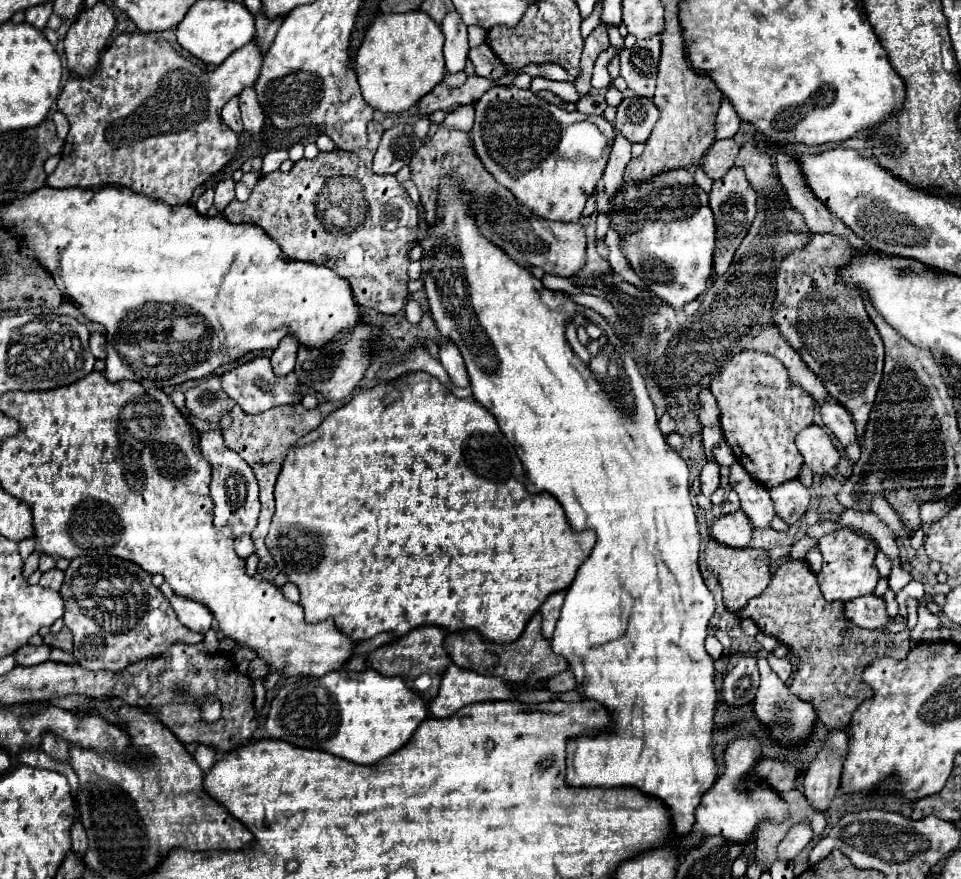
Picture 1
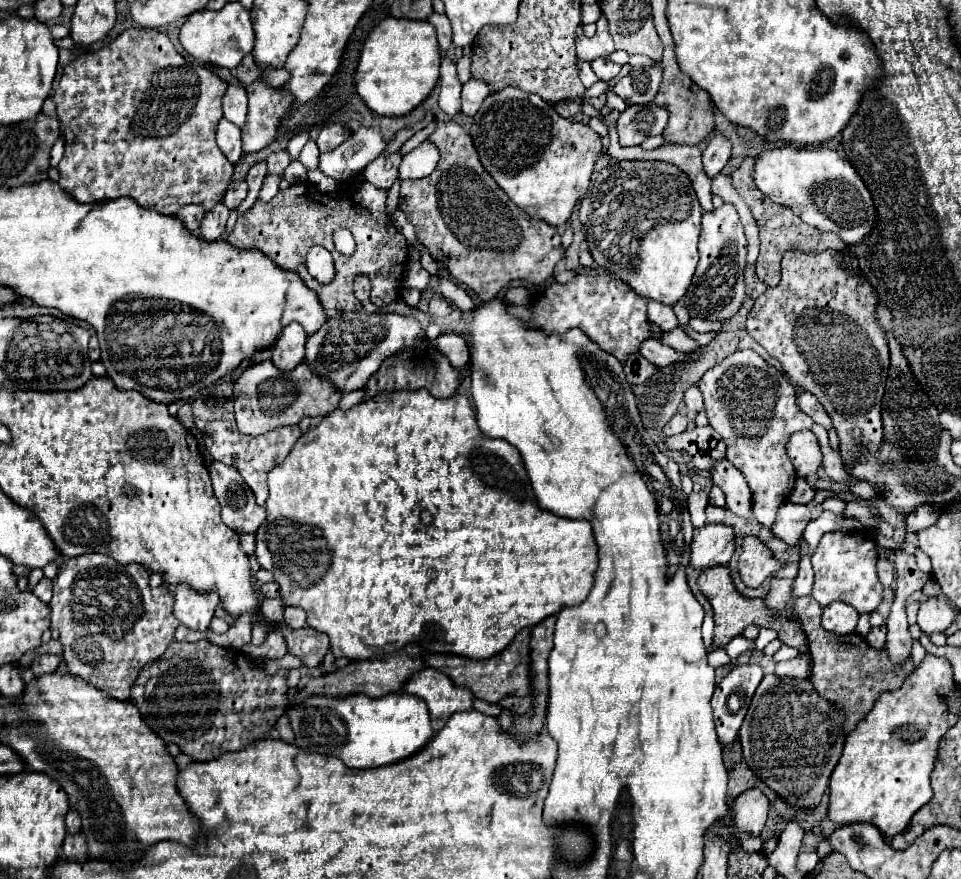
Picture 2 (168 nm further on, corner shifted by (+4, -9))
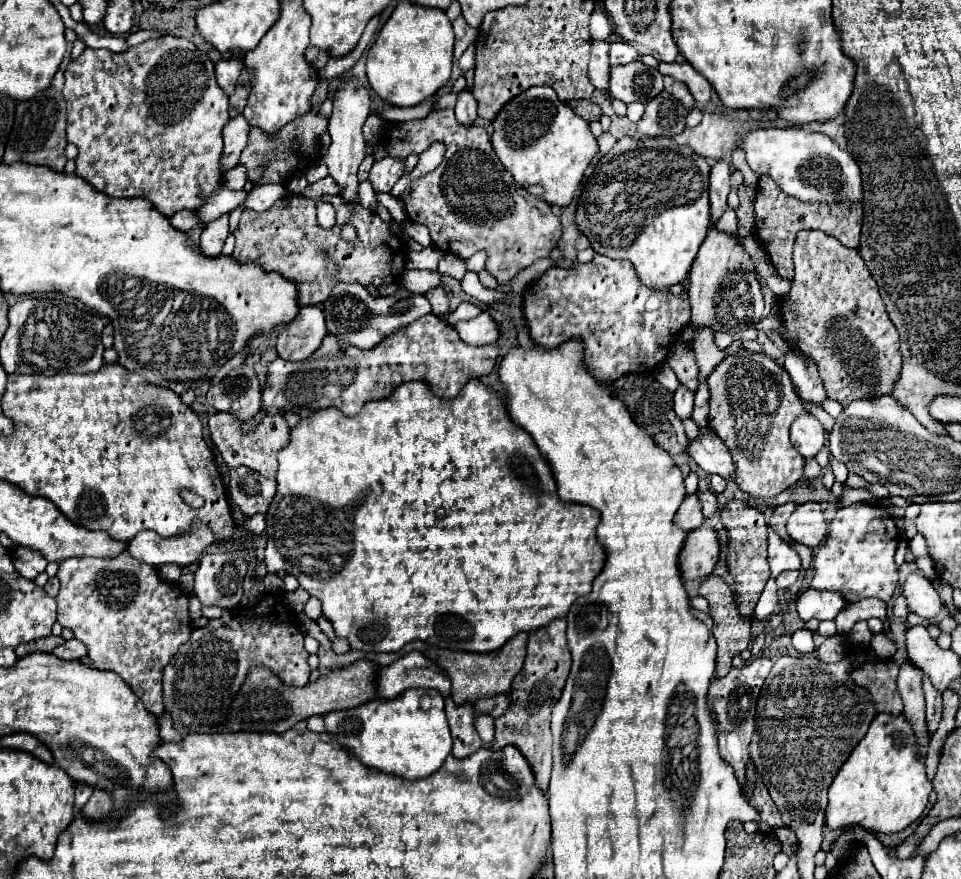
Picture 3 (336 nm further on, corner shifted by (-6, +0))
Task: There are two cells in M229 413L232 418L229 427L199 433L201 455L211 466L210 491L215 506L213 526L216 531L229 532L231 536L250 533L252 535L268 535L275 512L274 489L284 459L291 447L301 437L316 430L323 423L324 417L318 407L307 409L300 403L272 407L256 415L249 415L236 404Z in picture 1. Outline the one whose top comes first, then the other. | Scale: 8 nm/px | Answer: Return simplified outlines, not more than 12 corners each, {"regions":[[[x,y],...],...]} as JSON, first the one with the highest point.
{"regions":[[[300,403],[249,415],[236,404],[224,442],[252,468],[268,535],[284,459],[324,417]],[[221,428],[199,433],[211,466],[215,530],[252,533],[261,513],[252,468]]]}

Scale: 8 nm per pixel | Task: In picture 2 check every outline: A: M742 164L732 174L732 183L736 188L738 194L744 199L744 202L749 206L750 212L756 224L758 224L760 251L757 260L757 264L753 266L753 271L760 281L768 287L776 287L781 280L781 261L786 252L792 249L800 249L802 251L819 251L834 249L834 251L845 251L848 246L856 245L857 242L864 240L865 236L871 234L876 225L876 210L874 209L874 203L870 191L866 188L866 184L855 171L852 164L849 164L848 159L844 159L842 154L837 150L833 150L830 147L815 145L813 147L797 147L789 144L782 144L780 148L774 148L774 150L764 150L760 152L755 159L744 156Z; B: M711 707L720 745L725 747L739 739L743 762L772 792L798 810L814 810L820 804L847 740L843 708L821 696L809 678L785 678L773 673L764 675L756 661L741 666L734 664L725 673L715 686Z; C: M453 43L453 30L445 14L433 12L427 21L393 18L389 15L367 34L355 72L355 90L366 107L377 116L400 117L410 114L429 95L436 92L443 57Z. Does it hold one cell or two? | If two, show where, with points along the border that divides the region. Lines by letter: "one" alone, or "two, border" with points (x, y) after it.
A: two, border (753, 159), (751, 178), (758, 188), (806, 223), (822, 231), (834, 232), (847, 246)
B: two, border (765, 675), (754, 690), (739, 727), (738, 738)
C: two, border (427, 21), (435, 29), (440, 51), (444, 55)

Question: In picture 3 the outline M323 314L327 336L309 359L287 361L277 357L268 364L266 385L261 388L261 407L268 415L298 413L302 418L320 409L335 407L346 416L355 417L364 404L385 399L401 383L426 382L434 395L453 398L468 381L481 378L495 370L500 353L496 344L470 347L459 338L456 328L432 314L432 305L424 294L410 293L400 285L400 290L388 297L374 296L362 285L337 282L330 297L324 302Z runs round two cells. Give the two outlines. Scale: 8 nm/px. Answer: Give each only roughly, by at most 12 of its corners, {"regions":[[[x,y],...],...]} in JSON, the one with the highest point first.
{"regions":[[[337,282],[323,310],[341,350],[366,351],[430,313],[401,285],[375,297]],[[430,313],[368,351],[327,334],[268,364],[261,407],[355,417],[401,383],[453,398],[495,370]]]}

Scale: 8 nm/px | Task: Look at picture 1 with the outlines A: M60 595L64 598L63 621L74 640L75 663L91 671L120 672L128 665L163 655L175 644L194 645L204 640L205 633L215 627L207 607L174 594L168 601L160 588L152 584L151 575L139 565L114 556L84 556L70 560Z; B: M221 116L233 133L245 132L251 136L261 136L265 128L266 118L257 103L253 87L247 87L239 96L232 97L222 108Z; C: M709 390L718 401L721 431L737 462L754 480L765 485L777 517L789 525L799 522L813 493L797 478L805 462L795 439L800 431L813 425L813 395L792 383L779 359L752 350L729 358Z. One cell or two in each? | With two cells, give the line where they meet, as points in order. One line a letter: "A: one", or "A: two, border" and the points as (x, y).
A: two, border (169, 601), (168, 605), (176, 617), (186, 627), (199, 632), (203, 636)
B: two, border (239, 96), (240, 120), (243, 131)
C: two, border (796, 478), (785, 479), (775, 486), (767, 488)

